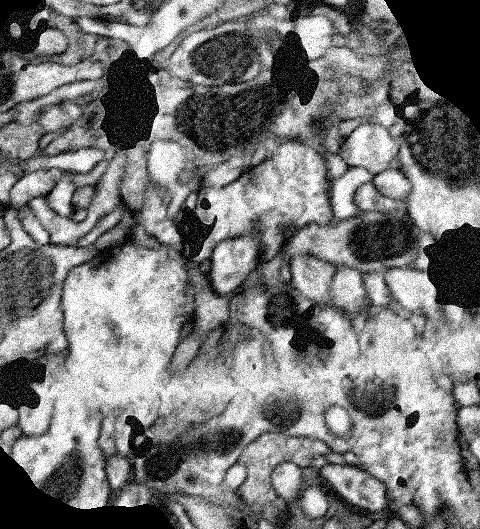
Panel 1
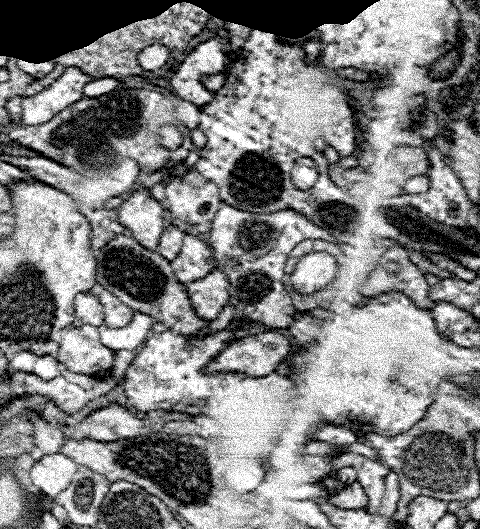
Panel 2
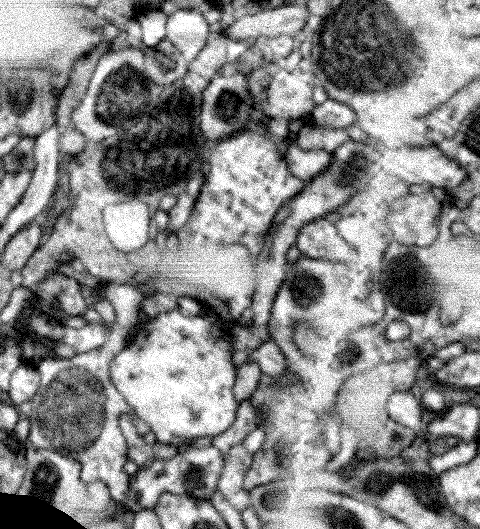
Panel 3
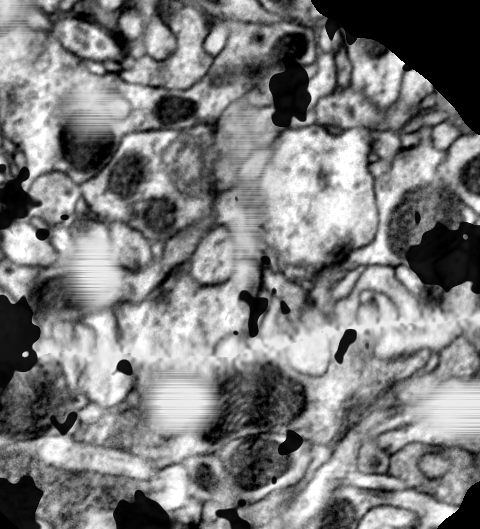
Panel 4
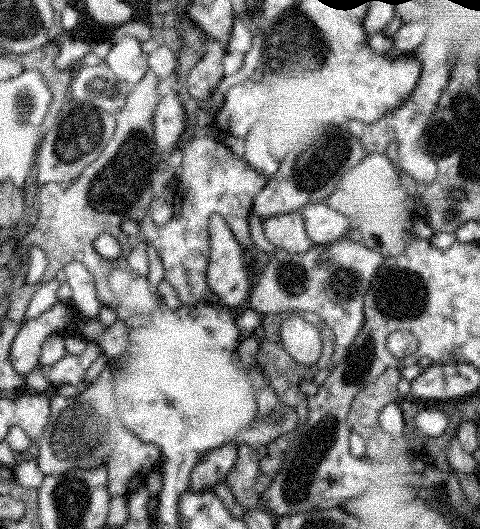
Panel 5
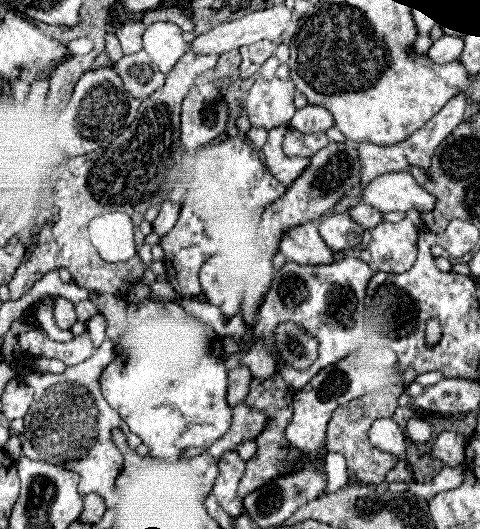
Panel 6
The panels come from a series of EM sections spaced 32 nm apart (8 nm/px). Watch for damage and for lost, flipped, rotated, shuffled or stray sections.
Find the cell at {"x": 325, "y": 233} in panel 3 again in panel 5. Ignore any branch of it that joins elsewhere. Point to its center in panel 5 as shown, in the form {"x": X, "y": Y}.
{"x": 285, "y": 231}

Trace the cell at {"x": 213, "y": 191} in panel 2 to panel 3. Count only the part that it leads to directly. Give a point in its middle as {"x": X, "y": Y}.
{"x": 413, "y": 219}

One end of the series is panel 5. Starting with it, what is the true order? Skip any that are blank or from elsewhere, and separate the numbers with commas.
5, 2, 1, 4, 6, 3

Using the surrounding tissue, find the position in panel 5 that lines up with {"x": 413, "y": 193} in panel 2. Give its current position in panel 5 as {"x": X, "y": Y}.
{"x": 349, "y": 444}

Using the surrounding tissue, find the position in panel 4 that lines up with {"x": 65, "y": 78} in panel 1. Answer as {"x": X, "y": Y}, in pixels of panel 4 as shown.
{"x": 417, "y": 429}

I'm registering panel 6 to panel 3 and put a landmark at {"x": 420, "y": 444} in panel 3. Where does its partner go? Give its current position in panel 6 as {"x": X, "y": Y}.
{"x": 406, "y": 471}

